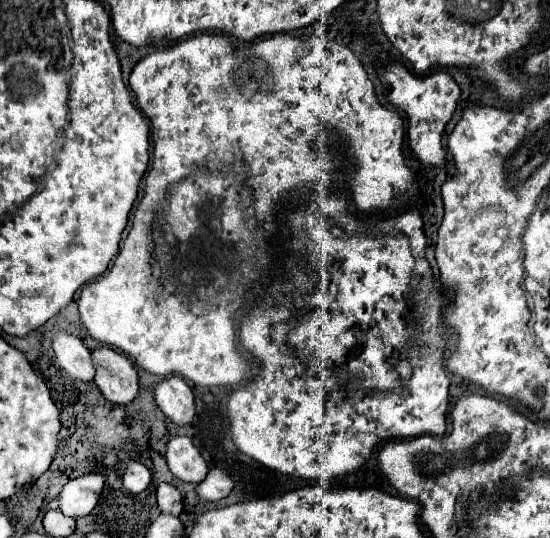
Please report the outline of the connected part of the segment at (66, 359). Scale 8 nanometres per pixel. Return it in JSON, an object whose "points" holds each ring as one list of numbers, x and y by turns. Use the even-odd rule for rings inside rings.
{"points":[[60,331,52,339,52,349,56,355,56,361,60,367,80,381,92,381,94,379,94,367,90,359,90,351,84,347,82,339,74,337,72,333]]}

